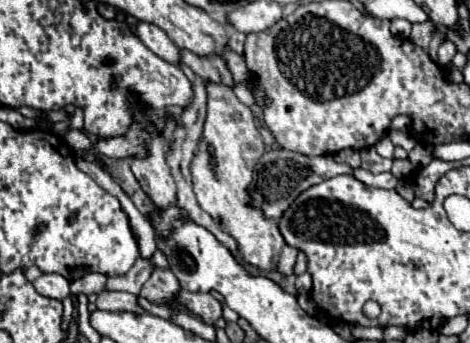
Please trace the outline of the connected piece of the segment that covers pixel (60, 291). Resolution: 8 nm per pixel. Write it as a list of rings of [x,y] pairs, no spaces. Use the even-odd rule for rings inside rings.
[[[43,273],[39,279],[33,281],[33,287],[41,295],[53,297],[53,299],[59,299],[59,301],[69,295],[69,281],[59,273]]]

